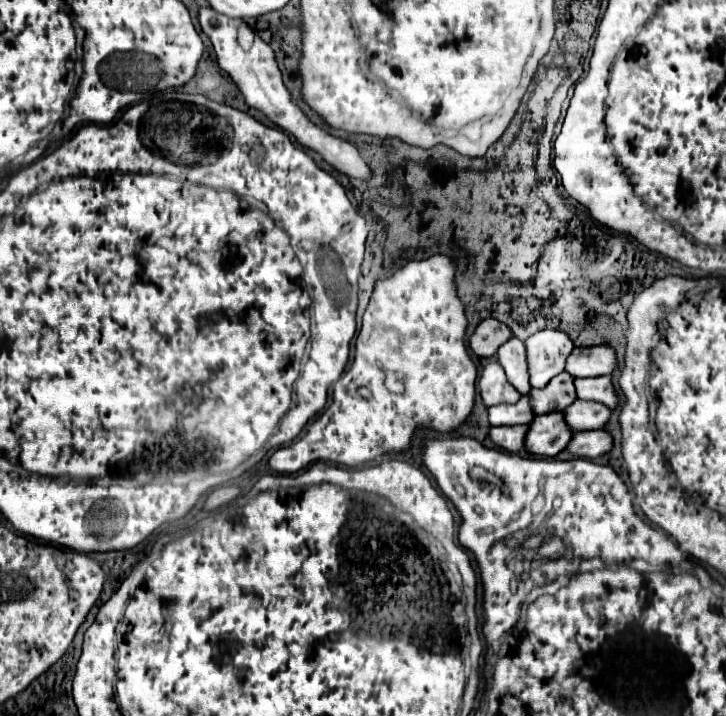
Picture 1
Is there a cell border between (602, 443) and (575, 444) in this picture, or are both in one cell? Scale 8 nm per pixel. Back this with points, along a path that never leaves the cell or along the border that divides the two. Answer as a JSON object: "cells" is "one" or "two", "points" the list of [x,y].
{"cells":"one","points":[[594,442]]}

